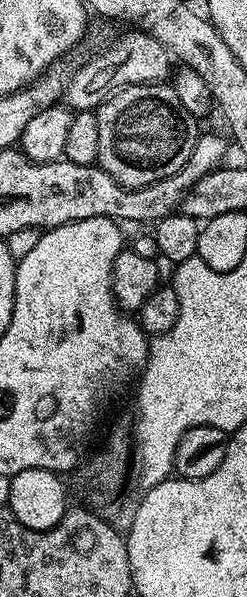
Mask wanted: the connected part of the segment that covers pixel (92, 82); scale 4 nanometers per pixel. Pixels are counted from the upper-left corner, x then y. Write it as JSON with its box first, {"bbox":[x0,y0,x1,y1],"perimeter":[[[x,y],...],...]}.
{"bbox":[63,32,175,112],"perimeter":[[[148,32],[125,34],[114,46],[98,52],[89,58],[76,71],[70,73],[69,82],[63,95],[64,105],[74,112],[83,110],[96,111],[97,107],[118,90],[126,90],[129,86],[142,86],[148,82],[164,83],[165,78],[175,67],[175,55],[159,40],[152,38]]]}

